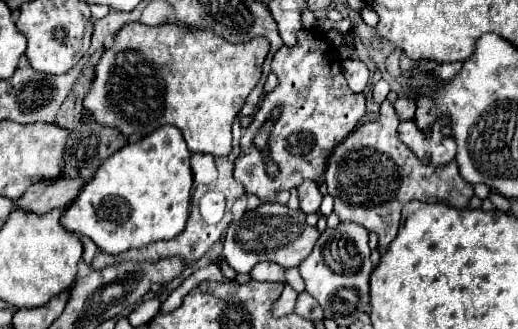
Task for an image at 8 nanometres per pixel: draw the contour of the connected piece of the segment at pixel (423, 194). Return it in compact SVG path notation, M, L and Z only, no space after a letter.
M385 99L379 117L357 127L343 143L339 143L325 169L325 183L329 187L329 195L335 199L335 213L341 221L355 221L367 231L377 233L379 251L385 251L387 245L397 237L401 209L405 203L417 199L465 209L473 197L473 187L461 179L457 161L451 161L445 167L423 165L413 151L399 141L399 123L401 121L393 103Z

